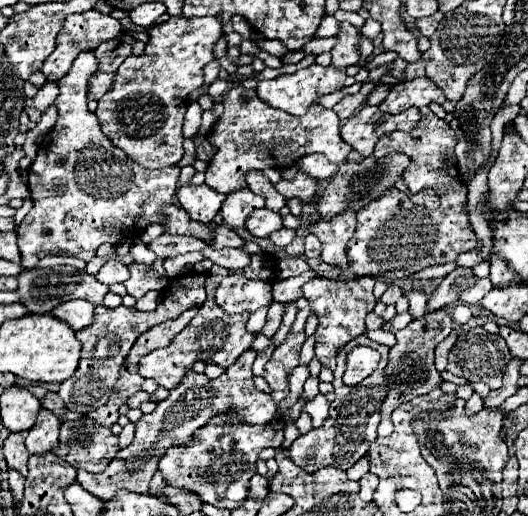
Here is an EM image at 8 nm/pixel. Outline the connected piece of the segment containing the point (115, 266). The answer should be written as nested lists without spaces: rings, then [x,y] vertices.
[[[111,258],[101,266],[101,270],[95,278],[105,282],[107,286],[117,284],[117,282],[125,282],[129,278],[129,268],[125,264],[121,264],[117,258]]]

